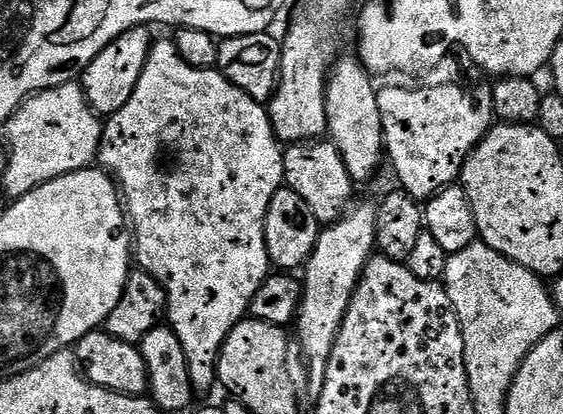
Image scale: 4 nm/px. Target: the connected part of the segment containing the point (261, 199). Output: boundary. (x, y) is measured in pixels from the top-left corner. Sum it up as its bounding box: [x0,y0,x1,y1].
[97,38,285,392]

